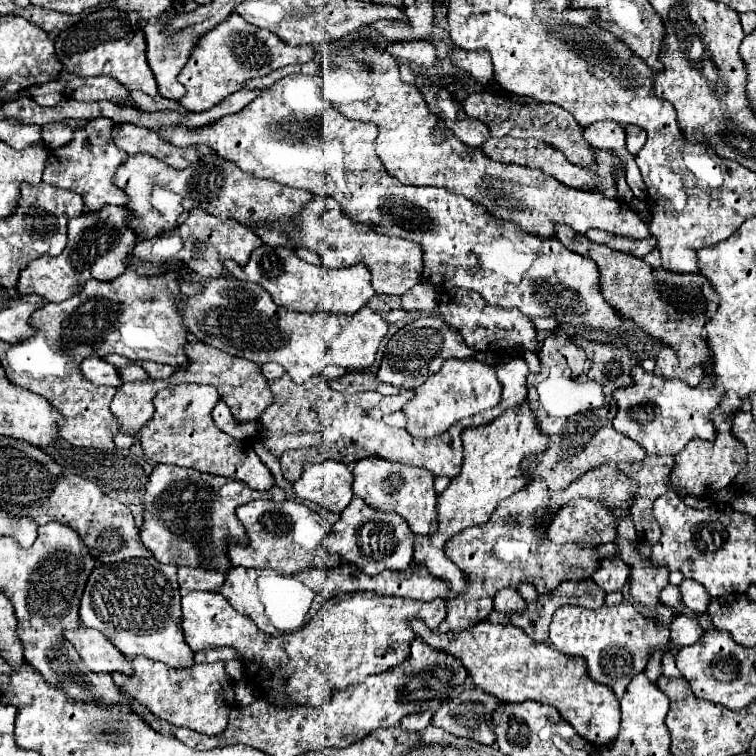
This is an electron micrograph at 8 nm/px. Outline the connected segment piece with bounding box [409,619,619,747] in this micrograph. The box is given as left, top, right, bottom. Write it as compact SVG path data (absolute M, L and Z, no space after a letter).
M411 619L409 627L429 647L441 649L457 657L465 667L475 687L497 697L499 701L521 703L533 699L543 705L555 707L575 731L593 745L609 745L619 733L619 701L613 691L601 683L595 683L585 669L581 657L569 657L551 649L547 643L533 641L523 629L507 623L493 625L481 621L475 627L463 631L441 631L429 629L423 621Z

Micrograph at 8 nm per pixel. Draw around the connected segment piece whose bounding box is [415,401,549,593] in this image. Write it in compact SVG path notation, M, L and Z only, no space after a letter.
M527 401L519 407L519 411L505 411L493 423L467 427L467 431L461 433L461 439L465 447L463 469L461 475L455 477L437 499L439 527L433 535L415 535L415 561L425 563L433 575L445 579L449 587L457 593L465 591L467 581L463 573L453 563L449 563L449 559L443 553L443 545L451 539L451 535L467 527L487 523L491 513L497 509L499 501L527 487L531 483L531 477L525 471L521 471L521 463L527 461L531 455L547 451L549 447L549 437L537 427L537 419L529 411Z

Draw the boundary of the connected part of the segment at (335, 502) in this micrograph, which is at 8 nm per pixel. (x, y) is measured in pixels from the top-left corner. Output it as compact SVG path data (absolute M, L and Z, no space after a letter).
M327 459L323 463L307 463L303 475L293 489L299 497L313 501L333 513L341 513L353 499L353 473L345 463Z

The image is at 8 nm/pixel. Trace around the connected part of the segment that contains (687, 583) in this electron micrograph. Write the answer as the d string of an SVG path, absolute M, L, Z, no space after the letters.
M683 579L683 583L679 585L679 591L681 591L681 601L695 613L703 613L711 601L705 587L701 587L701 583L691 579Z

